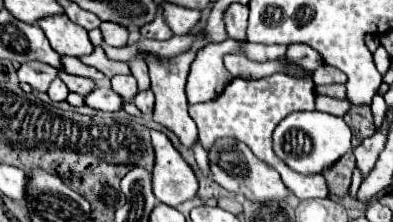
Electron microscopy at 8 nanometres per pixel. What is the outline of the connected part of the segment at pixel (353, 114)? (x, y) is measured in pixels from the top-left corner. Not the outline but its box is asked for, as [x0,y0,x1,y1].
[343,103,375,147]

